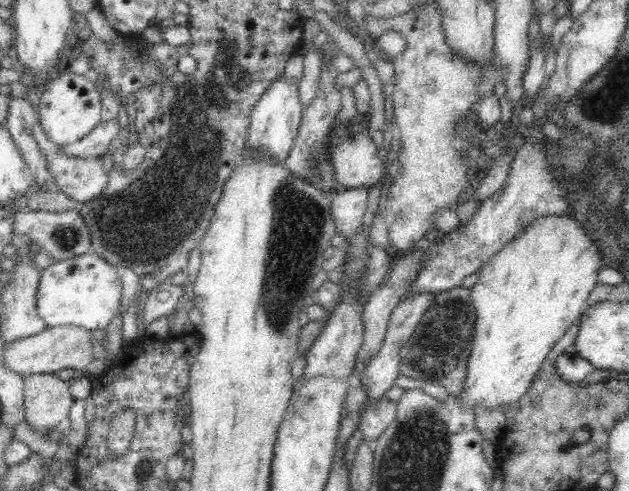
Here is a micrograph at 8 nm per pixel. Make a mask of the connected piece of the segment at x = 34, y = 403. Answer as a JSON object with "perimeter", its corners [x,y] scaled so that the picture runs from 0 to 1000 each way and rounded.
{"perimeter":[[[60,760],[38,770],[40,855],[49,874],[67,888],[76,876],[84,876],[102,849],[108,849],[110,833],[119,815],[111,802],[108,780],[95,776],[89,762]]]}

